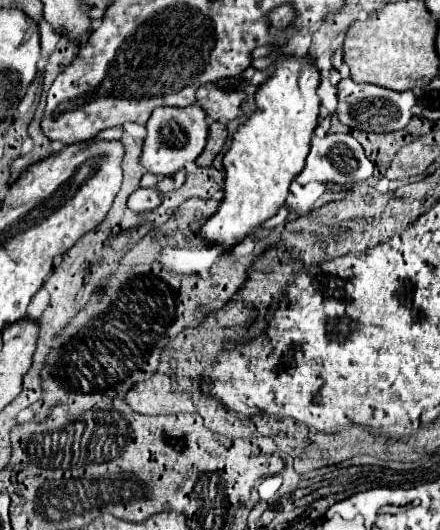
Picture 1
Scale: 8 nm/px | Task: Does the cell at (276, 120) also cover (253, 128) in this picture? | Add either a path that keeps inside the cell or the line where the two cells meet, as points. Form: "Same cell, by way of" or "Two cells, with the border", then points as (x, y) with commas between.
Same cell, by way of (267, 128)

